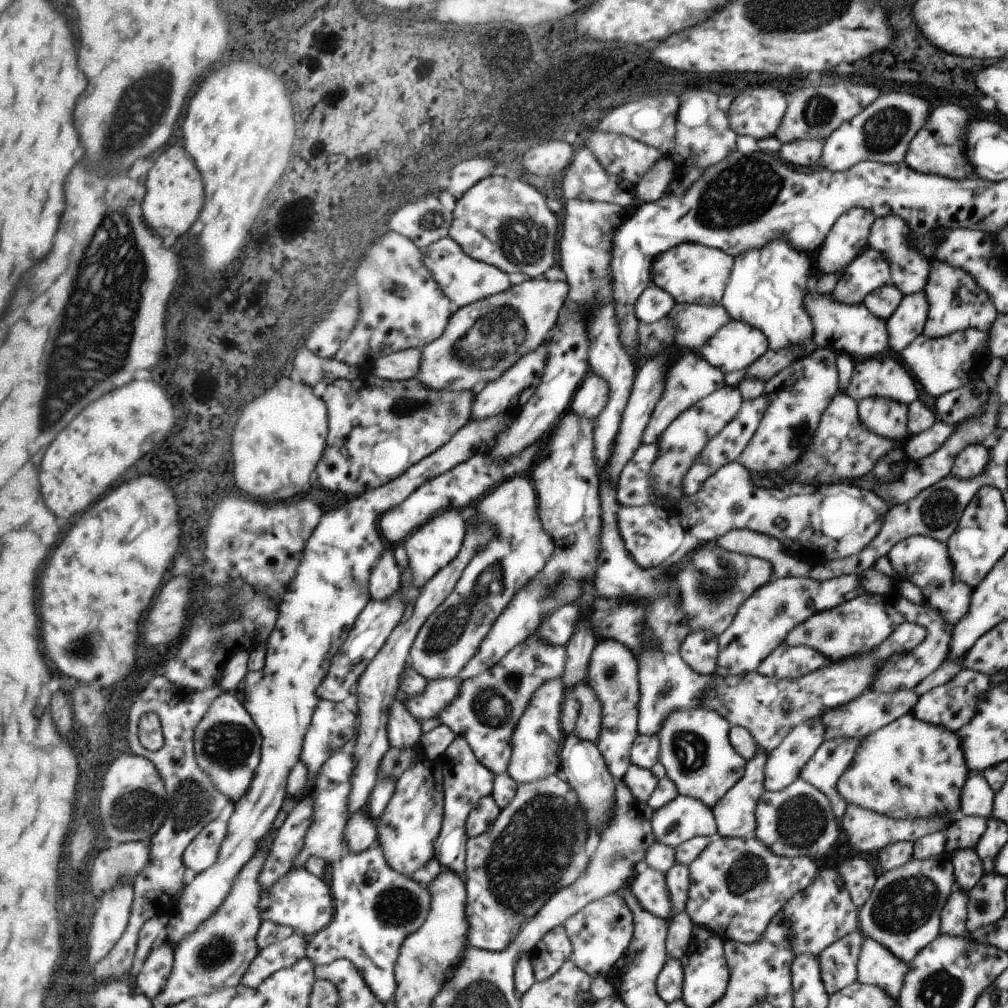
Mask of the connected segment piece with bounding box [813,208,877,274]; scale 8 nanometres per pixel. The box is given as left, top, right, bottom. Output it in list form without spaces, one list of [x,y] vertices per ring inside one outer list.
[[[851,208],[849,212],[843,212],[813,256],[815,266],[821,268],[823,274],[843,274],[847,266],[857,258],[857,254],[869,246],[867,242],[875,220],[875,214],[865,208]]]

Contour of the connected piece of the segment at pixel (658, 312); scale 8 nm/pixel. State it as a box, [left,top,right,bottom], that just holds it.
[635,282,675,322]

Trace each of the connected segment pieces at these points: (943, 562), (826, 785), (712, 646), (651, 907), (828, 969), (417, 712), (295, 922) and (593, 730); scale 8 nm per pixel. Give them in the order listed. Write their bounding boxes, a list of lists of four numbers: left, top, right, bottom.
[[887,536,973,626],[799,738,859,818],[679,632,719,676],[629,864,671,920],[817,932,863,996],[401,678,461,724],[261,868,335,940],[571,678,603,742]]

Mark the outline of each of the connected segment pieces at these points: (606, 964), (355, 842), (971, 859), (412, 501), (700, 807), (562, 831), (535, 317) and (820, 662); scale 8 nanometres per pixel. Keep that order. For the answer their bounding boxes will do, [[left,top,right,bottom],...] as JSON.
[[563,892,633,978],[345,810,377,854],[949,850,985,896],[379,444,537,544],[651,796,717,846],[465,774,587,952],[413,278,567,392],[757,646,829,680]]

